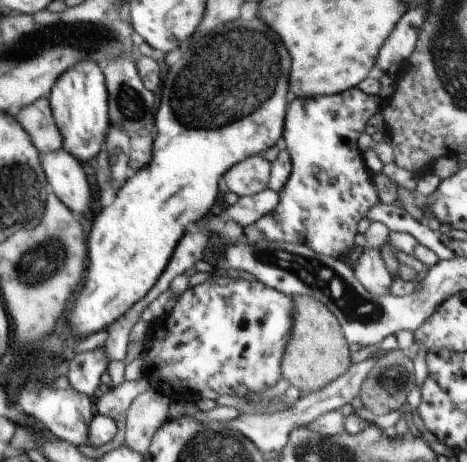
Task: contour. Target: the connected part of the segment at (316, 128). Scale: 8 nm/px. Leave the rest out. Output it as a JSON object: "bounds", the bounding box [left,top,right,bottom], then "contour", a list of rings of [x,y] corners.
{"bounds":[244,87,384,261],"contour":[[[358,87],[316,98],[292,98],[286,110],[281,141],[281,146],[290,156],[292,172],[288,182],[279,192],[278,206],[254,224],[244,228],[245,240],[250,244],[269,240],[306,245],[318,254],[346,261],[355,248],[354,238],[358,234],[360,220],[367,216],[370,208],[380,203],[378,190],[374,184],[374,174],[366,167],[357,140],[364,133],[368,120],[378,111],[382,111],[384,101],[382,95],[370,95]]]}

